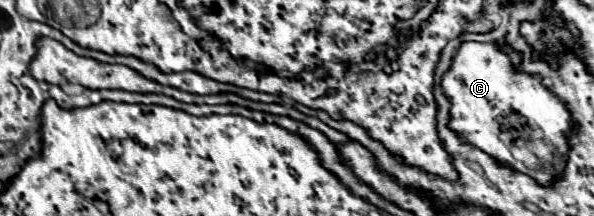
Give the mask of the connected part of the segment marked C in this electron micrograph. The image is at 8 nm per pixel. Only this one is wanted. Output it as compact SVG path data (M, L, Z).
M461 42L459 50L453 56L451 68L441 78L441 90L451 102L447 126L453 132L459 132L459 136L463 136L467 144L487 152L499 164L511 164L511 168L531 176L537 184L551 186L555 182L553 174L543 170L533 172L521 160L513 158L511 148L499 138L499 112L519 112L525 116L527 126L537 126L545 134L561 134L563 152L571 150L569 138L577 124L573 122L563 100L551 94L551 90L543 84L543 78L539 74L527 74L525 70L521 70L521 62L521 52L505 52L503 44L499 42Z

